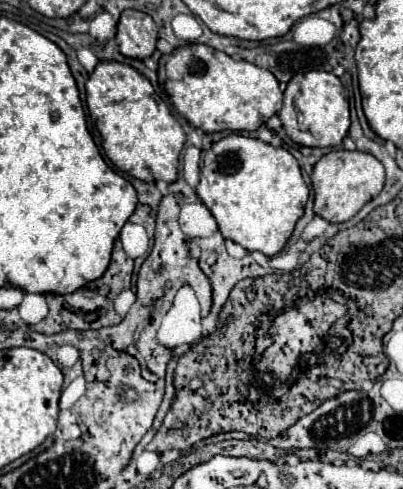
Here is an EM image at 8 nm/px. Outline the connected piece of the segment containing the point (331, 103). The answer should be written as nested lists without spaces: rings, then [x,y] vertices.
[[[323,70],[295,74],[285,88],[279,118],[287,136],[301,146],[339,146],[349,130],[349,100],[341,80]]]

